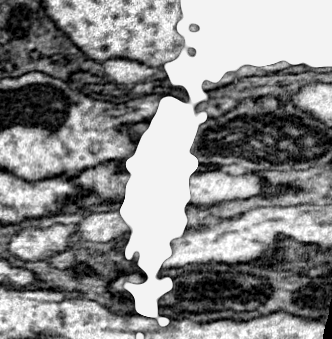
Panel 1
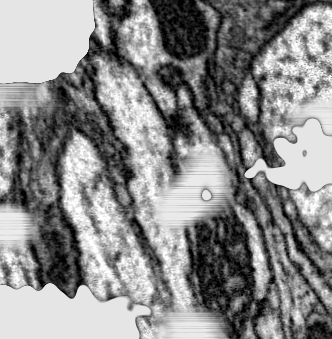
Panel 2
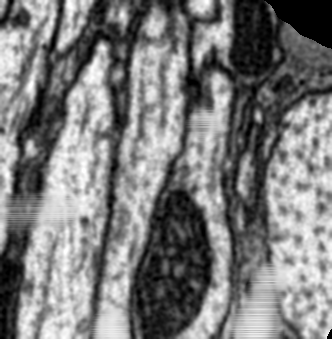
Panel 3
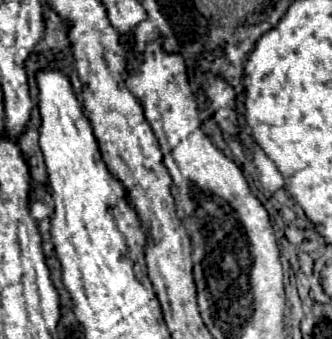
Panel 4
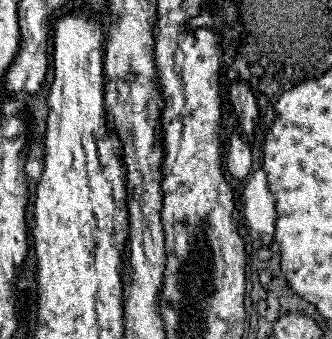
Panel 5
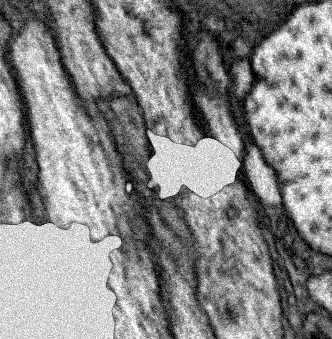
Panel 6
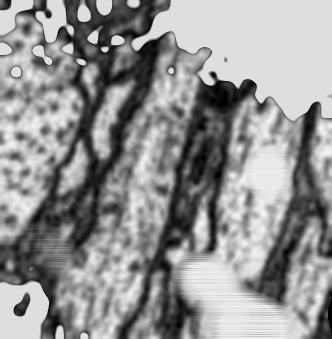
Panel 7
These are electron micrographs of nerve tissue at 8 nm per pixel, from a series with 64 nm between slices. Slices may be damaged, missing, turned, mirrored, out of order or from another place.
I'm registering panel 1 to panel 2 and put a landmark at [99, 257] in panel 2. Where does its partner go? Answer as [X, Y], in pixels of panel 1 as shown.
[233, 254]

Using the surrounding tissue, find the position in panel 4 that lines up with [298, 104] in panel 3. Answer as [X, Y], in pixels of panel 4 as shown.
[255, 52]

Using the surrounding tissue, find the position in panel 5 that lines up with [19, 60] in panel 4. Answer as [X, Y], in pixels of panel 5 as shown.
[51, 15]

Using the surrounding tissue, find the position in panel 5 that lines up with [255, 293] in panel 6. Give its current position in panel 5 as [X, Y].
[219, 322]

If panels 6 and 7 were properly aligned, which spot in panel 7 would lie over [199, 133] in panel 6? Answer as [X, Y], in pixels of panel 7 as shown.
[127, 124]

